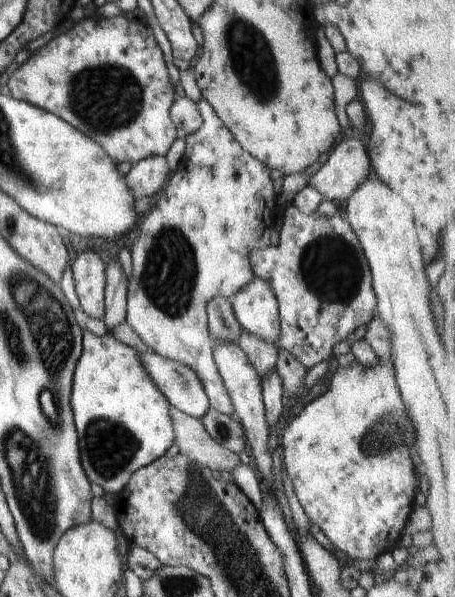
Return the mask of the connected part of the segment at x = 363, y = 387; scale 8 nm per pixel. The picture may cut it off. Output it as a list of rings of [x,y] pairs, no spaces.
[[[378,359],[377,363],[372,366],[364,366],[353,361],[349,367],[339,366],[337,368],[326,393],[308,403],[300,415],[293,419],[279,436],[283,446],[282,465],[285,465],[285,471],[292,479],[297,499],[303,506],[304,512],[310,522],[317,525],[327,535],[327,539],[337,547],[339,553],[347,554],[352,560],[376,560],[381,554],[395,549],[395,545],[403,536],[408,515],[415,510],[414,497],[423,486],[423,482],[416,475],[413,460],[409,457],[409,449],[401,437],[401,431],[403,431],[403,429],[399,429],[401,421],[405,421],[409,425],[409,416],[400,389],[396,384],[391,361],[386,365],[381,365]]]

